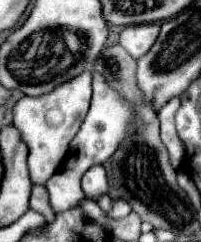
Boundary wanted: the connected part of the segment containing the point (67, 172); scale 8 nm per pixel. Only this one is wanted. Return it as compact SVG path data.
M93 73L91 109L89 109L79 133L73 137L69 153L67 153L61 169L55 173L55 177L51 177L45 183L45 187L49 191L49 201L51 201L51 207L55 213L75 207L85 197L85 193L81 189L83 173L89 167L107 161L111 157L111 153L117 151L117 145L127 135L127 125L131 125L131 121L135 121L135 109L131 109L131 105L127 105L127 101L123 101L119 97L119 93L115 93L115 89L111 89L107 85L107 81L103 81L103 77L99 77L99 73Z

